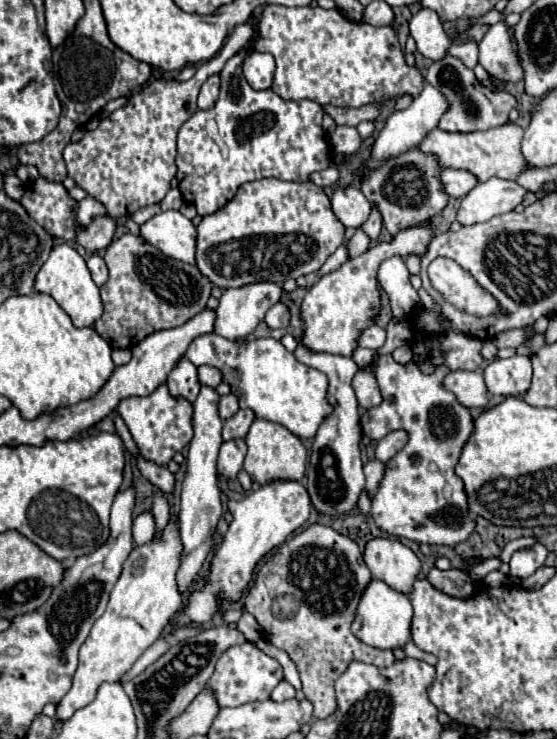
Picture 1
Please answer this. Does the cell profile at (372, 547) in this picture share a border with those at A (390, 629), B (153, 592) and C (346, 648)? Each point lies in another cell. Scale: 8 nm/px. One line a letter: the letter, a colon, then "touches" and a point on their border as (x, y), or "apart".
A: touches (391, 587)
B: apart
C: touches (366, 565)

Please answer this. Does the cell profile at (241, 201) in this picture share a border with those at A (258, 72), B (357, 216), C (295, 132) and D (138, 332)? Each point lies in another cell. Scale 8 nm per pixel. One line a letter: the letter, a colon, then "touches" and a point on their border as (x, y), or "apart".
A: apart
B: touches (335, 214)
C: touches (250, 181)
D: touches (203, 275)

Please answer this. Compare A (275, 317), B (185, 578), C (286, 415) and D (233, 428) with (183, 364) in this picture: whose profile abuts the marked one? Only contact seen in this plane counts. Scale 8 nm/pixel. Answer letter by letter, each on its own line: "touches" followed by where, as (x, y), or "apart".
A: apart
B: touches (197, 394)
C: touches (190, 361)
D: apart

